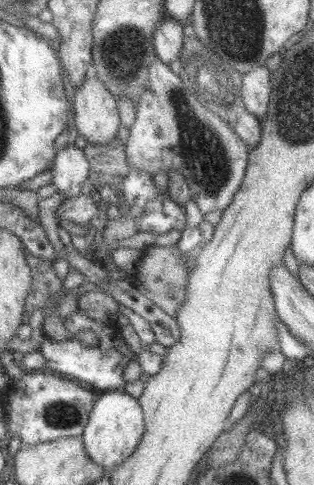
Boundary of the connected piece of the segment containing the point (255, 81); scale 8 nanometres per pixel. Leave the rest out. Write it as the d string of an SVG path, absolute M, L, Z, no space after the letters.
M257 67L242 75L240 97L244 107L258 118L263 118L267 112L270 97L270 72L263 67Z

